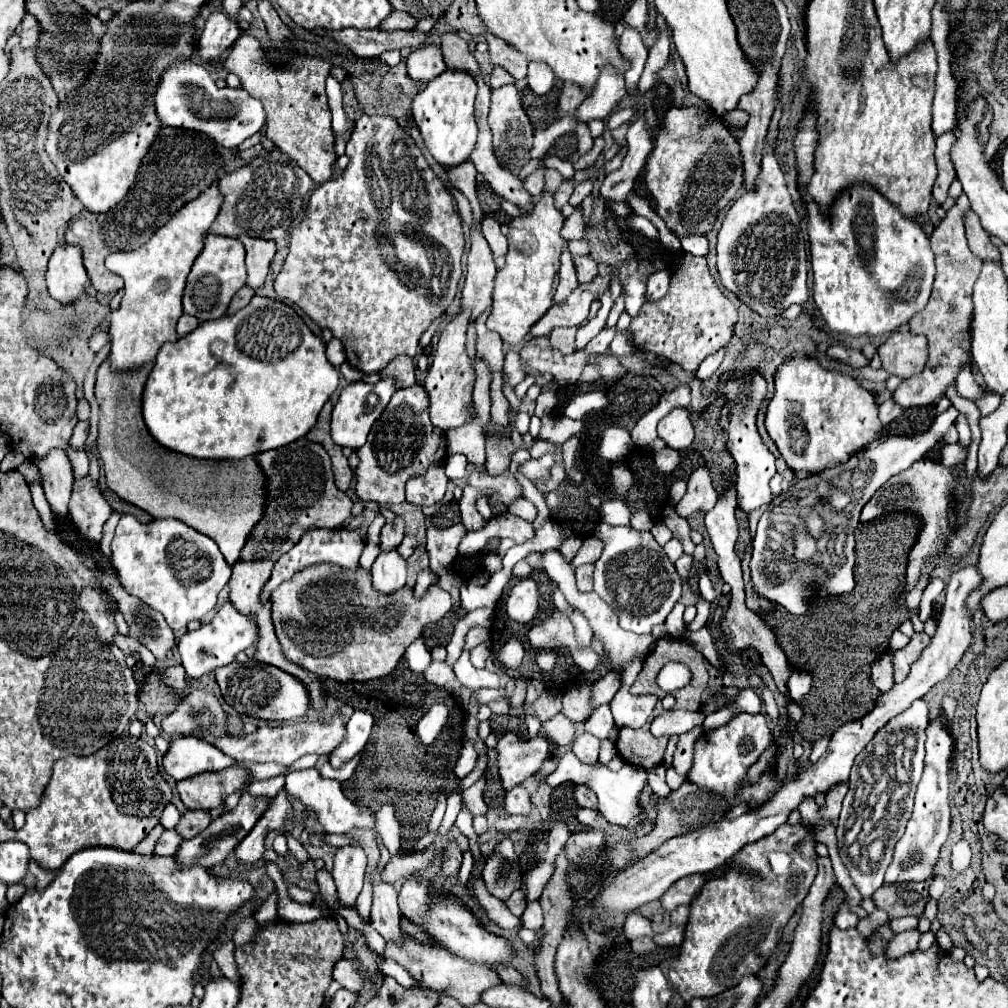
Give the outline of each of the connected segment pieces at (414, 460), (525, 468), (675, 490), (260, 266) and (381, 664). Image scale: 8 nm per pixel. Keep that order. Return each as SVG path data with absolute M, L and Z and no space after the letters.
M421 386L397 390L381 418L373 424L365 446L357 450L357 496L377 504L399 504L405 498L405 482L409 476L425 472L431 462L441 462L447 454L445 434L435 428L427 412L427 396Z
M549 454L537 458L537 460L527 460L527 462L521 462L517 466L517 474L525 476L527 480L531 480L533 484L539 484L539 482L547 482L549 480L549 470L553 466L553 458Z
M675 480L675 482L671 484L671 488L669 488L669 498L671 498L671 502L677 504L677 502L683 498L685 488L687 488L687 482L685 482L685 480Z
M239 238L247 250L247 288L259 290L265 284L271 258L275 254L275 242L273 240L261 240L261 238Z
M311 566L309 570L297 574L297 578L283 582L273 592L271 610L277 640L285 658L323 678L333 678L339 682L366 682L391 674L399 664L401 654L419 636L419 632L429 622L441 620L451 610L451 598L441 586L431 586L421 600L415 600L413 590L409 588L401 590L401 594L385 596L373 590L371 574L367 574L363 568L341 570L339 566Z

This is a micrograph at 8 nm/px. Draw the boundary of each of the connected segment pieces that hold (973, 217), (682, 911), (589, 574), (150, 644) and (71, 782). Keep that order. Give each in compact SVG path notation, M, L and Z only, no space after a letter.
M969 212L965 216L965 230L967 230L967 240L969 240L969 248L975 256L979 256L983 262L991 260L995 264L1001 264L1001 254L997 250L997 246L993 246L989 242L989 234L981 228L977 214Z
M681 905L677 907L675 910L673 910L670 913L672 924L674 924L675 926L686 925L689 915L688 912L689 908L690 908L689 905Z
M585 564L581 568L575 570L575 576L577 576L577 588L583 590L583 592L589 592L593 590L593 572L595 564Z
M111 584L107 590L117 600L117 608L129 626L129 636L147 646L157 660L165 660L175 646L175 634L163 614L127 594L121 584Z
M123 734L121 738L115 738L109 746L101 748L99 752L95 752L95 754L91 754L91 756L67 756L67 758L63 758L63 760L57 760L57 762L53 764L51 780L49 780L45 792L41 794L39 806L35 806L35 808L31 808L31 810L27 812L27 816L25 816L25 826L23 826L21 830L11 830L11 832L15 832L15 840L25 842L25 844L29 846L31 858L33 858L43 870L55 872L55 870L59 870L59 868L67 862L67 858L69 858L71 854L75 854L75 852L79 852L79 850L83 850L83 848L91 848L91 846L111 846L111 848L133 850L133 848L159 824L161 814L163 814L165 806L171 802L171 798L173 798L173 792L171 792L169 784L163 780L163 776L161 776L161 772L159 772L155 748L153 748L149 742L141 740L141 738L135 738L135 736L131 736L131 734Z

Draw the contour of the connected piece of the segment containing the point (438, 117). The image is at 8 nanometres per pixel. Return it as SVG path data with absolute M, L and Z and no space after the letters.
M445 70L437 78L429 80L423 90L413 98L413 118L419 126L421 138L441 166L459 166L469 160L475 140L477 140L477 124L473 116L473 102L477 94L477 84L471 74Z

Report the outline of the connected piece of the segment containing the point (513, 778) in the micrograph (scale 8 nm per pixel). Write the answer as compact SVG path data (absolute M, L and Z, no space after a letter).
M505 732L497 744L499 750L499 778L503 790L511 790L533 776L543 760L549 758L549 740L523 740L513 732Z

